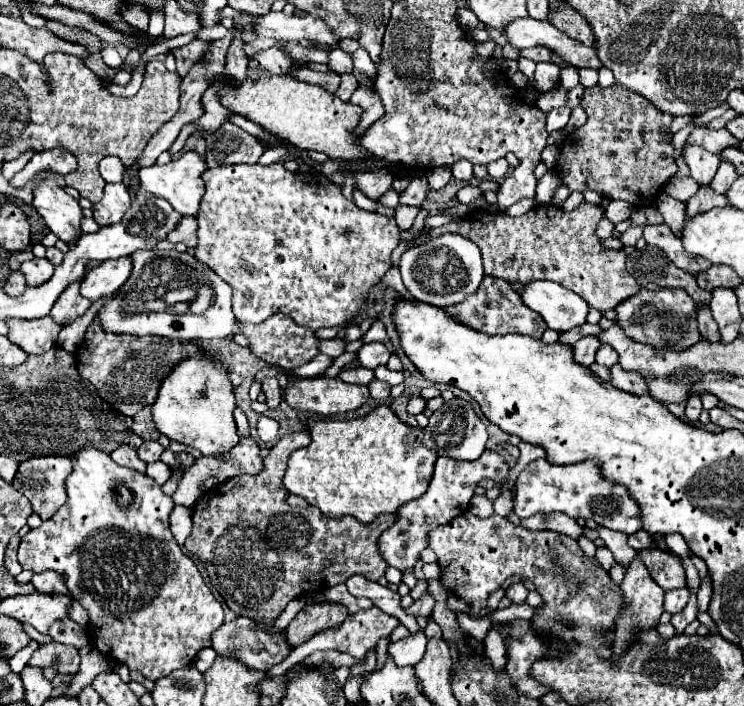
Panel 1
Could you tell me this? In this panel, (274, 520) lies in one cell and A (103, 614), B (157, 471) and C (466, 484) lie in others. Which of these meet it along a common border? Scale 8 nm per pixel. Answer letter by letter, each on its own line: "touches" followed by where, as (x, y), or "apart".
A: touches (187, 552)
B: apart
C: touches (380, 538)

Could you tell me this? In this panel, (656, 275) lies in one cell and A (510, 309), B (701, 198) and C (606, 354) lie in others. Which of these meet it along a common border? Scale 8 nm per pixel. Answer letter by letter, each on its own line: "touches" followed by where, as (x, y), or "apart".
A: apart
B: apart
C: apart

